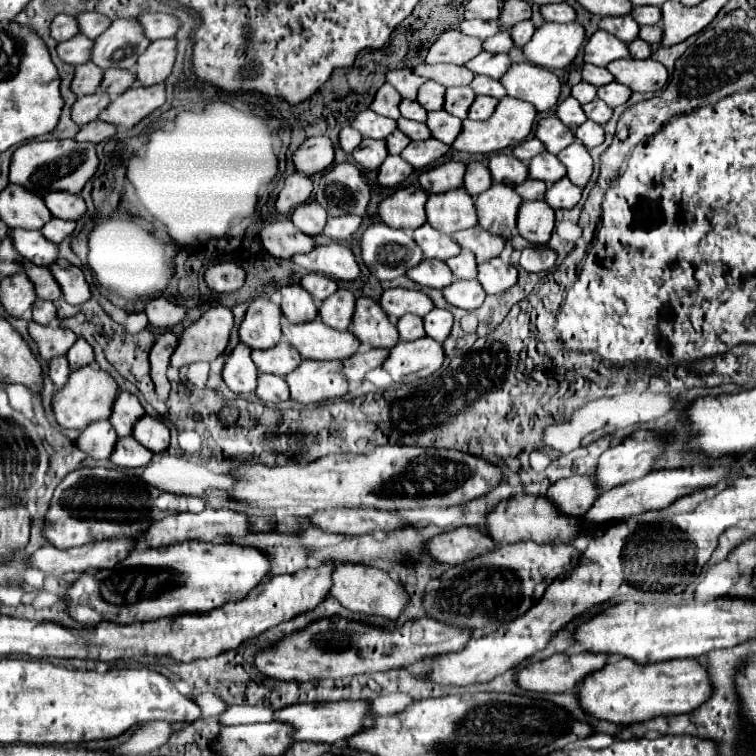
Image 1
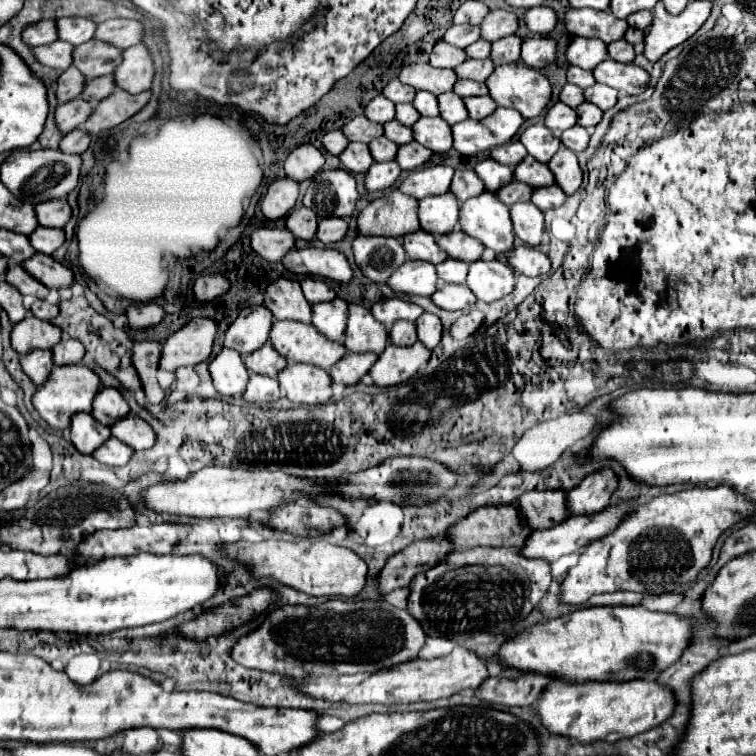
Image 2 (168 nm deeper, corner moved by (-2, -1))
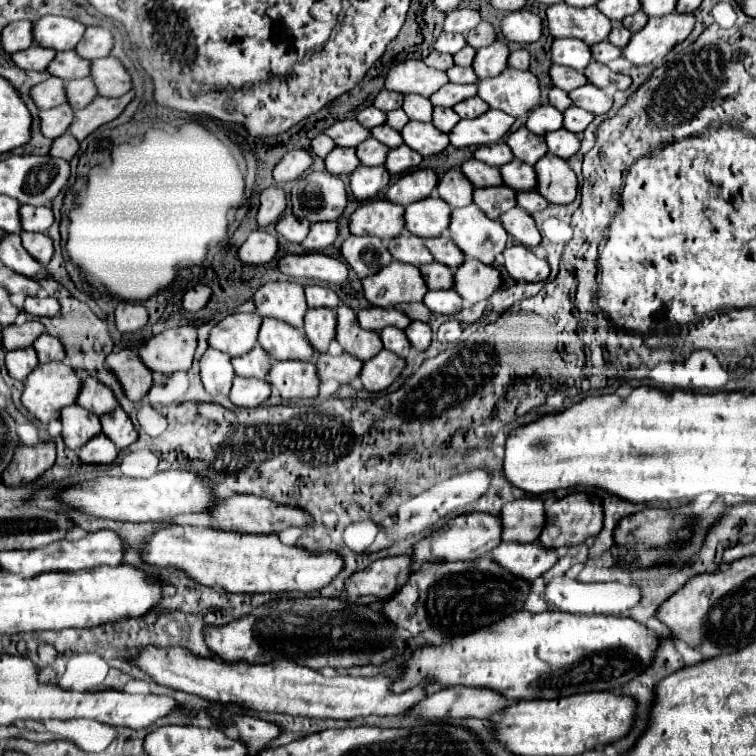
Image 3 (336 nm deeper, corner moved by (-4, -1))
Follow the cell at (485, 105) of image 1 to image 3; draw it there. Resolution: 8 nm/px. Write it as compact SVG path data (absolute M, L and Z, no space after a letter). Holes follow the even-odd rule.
M473 96L469 100L463 100L461 104L455 104L453 110L461 116L461 118L479 118L481 114L485 114L489 110L489 104L485 104L479 96Z

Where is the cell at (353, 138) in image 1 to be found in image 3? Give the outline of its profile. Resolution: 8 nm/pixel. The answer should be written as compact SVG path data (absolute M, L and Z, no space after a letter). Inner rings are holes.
M319 134L319 136L315 136L315 138L311 140L311 148L313 148L313 152L315 152L317 156L325 158L325 156L335 148L335 142L333 142L333 138L329 138L327 134Z

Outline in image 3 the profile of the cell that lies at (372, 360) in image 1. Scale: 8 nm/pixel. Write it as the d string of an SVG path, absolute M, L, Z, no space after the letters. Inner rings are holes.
M325 352L317 360L319 378L321 380L335 378L341 384L349 384L361 372L361 368L363 368L363 362L357 356L351 356L351 354L331 356L329 352Z

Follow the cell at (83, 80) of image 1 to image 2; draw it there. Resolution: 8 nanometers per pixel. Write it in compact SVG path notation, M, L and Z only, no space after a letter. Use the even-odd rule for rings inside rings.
M67 68L55 82L55 96L59 102L69 102L77 96L81 96L85 84L85 76L75 68Z

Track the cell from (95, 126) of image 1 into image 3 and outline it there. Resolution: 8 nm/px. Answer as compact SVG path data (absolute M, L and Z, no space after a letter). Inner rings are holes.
M65 132L63 136L59 136L51 146L51 156L65 158L65 160L71 160L77 152L79 152L79 140L73 138L71 132Z

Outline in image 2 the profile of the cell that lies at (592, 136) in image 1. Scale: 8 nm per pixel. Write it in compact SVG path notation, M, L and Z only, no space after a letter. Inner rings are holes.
M575 124L575 128L569 128L567 132L561 132L561 134L559 134L559 140L561 140L561 144L563 144L565 148L573 150L575 154L579 154L579 152L583 152L583 150L587 148L587 144L589 144L589 132L587 132L583 126Z

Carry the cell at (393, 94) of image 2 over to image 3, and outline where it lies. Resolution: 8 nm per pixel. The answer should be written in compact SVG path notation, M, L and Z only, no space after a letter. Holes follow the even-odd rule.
M381 90L373 102L373 106L381 108L383 112L397 110L397 108L401 108L401 104L403 104L403 94L391 92L391 90Z

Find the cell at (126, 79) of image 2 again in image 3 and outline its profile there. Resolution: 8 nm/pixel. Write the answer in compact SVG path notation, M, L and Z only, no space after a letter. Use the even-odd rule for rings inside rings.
M107 56L101 60L93 60L91 76L97 84L97 90L101 96L123 96L129 90L133 90L133 78L123 66L121 60Z

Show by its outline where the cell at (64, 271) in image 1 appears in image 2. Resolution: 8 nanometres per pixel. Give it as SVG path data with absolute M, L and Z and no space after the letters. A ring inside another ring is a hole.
M35 254L29 260L23 260L21 266L35 276L35 280L39 280L41 284L45 284L47 288L67 288L73 284L73 272L59 264L57 260L53 260L51 256L45 254Z

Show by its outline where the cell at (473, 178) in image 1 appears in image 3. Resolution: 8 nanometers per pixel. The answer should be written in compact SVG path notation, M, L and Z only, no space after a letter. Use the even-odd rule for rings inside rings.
M459 168L447 170L441 178L439 178L439 196L451 206L451 208L461 208L473 202L473 190L475 186L467 180L467 176L463 172L459 172Z

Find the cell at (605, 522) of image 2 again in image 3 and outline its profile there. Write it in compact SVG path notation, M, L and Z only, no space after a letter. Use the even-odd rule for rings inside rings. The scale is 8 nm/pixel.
M501 542L493 550L493 560L515 576L533 582L559 560L559 550L541 546L539 542Z

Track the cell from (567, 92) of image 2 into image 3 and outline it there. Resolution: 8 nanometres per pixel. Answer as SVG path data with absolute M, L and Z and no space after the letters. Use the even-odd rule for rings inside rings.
M551 88L551 92L549 92L549 102L551 102L557 110L561 110L561 112L565 112L565 110L573 104L571 98L569 98L569 94L563 92L561 88Z

